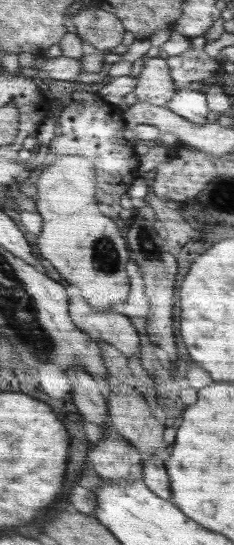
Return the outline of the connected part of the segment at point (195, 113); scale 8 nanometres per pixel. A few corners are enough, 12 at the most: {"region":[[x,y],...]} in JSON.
{"region":[[196,86],[177,90],[166,107],[196,125],[210,113]]}

